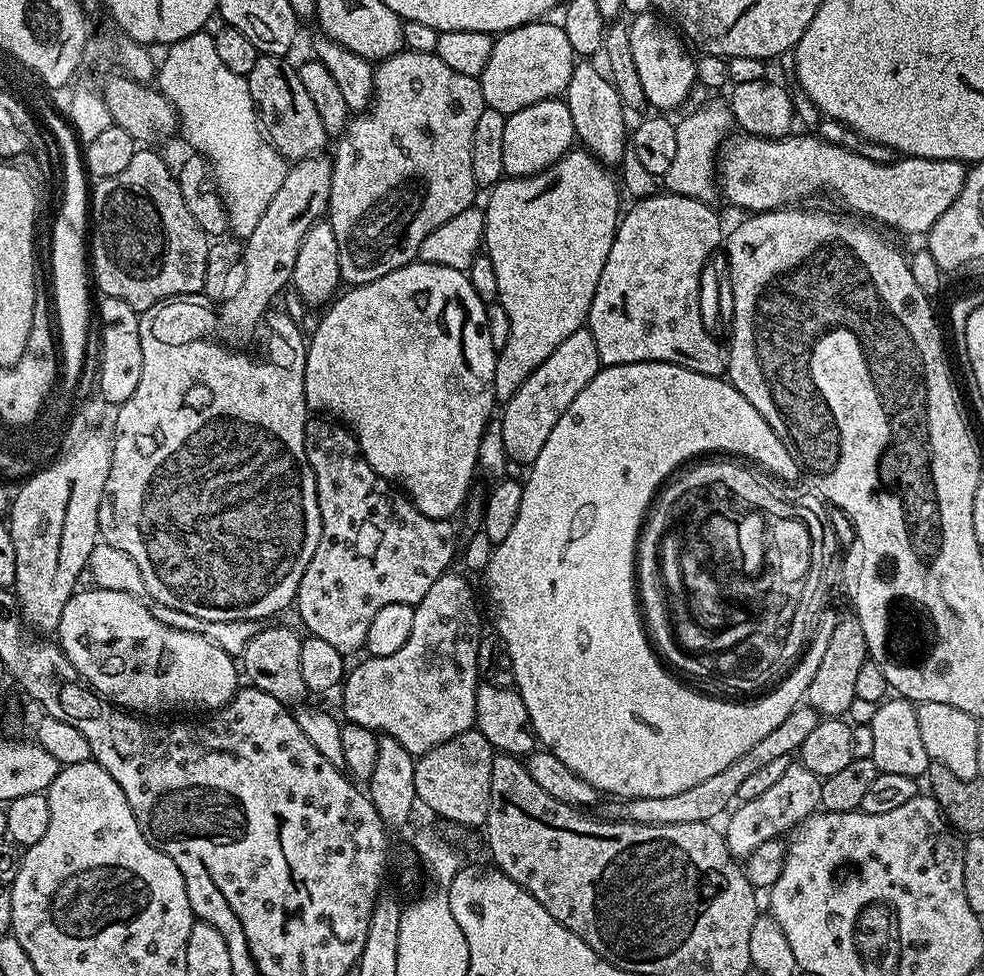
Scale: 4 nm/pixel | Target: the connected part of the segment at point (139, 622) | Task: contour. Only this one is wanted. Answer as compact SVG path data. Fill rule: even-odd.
M93 587L91 591L92 592L83 592L83 590L77 590L73 592L70 602L66 602L66 606L62 610L62 618L60 619L58 629L58 643L61 650L64 652L65 658L75 666L77 677L79 677L83 683L89 685L92 691L100 693L104 699L112 701L113 704L132 714L145 714L144 712L172 712L175 708L185 708L188 712L194 711L195 708L212 708L208 710L219 710L224 708L235 698L238 691L238 683L236 684L238 664L230 654L226 654L226 650L222 650L220 644L210 642L210 638L206 638L202 634L194 634L186 630L174 630L170 626L158 622L158 618L154 618L154 614L148 609L147 603L145 603L141 597L131 596L130 593L123 592L122 590L106 590L105 588Z

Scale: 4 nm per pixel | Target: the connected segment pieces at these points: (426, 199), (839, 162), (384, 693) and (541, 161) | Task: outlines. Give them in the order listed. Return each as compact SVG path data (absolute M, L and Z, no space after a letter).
M401 50L396 52L390 58L379 61L375 65L374 75L372 78L376 91L372 93L372 102L370 107L349 119L348 124L344 127L344 131L340 133L336 144L336 156L331 157L332 161L332 186L330 188L330 202L328 203L328 211L326 219L332 225L334 230L334 238L338 238L338 258L340 259L340 279L347 282L349 285L355 286L358 284L369 284L378 278L382 278L386 274L390 274L394 270L398 270L402 266L413 263L419 257L420 247L422 246L422 238L426 238L426 234L430 234L430 230L438 230L438 226L442 226L442 222L450 222L450 218L454 218L454 214L462 214L462 210L473 207L474 201L472 200L478 193L478 185L474 178L474 170L470 166L470 146L474 142L474 125L478 122L478 114L482 114L482 110L486 107L484 99L482 98L482 90L480 89L479 79L475 76L467 76L466 74L458 74L458 70L450 70L450 66L446 66L446 62L442 62L442 58L438 58L435 52L409 52Z
M732 134L724 141L722 149L718 154L718 192L722 197L725 196L730 203L736 208L745 208L745 213L755 214L757 212L771 212L775 209L791 205L798 202L802 196L808 196L814 192L833 192L842 203L848 208L853 208L856 212L861 212L869 221L878 220L885 224L888 228L897 228L900 232L920 232L926 234L934 226L934 222L938 222L938 218L942 218L942 214L946 214L946 210L950 210L950 206L954 206L954 198L958 198L958 194L962 194L962 186L968 177L968 168L963 160L935 160L934 158L918 158L917 156L905 156L897 158L894 162L883 164L882 162L870 162L870 158L862 158L860 151L851 152L845 148L834 146L830 142L820 139L819 135L812 136L796 136L789 134L780 139L772 139L770 137L758 137L745 134Z
M456 570L445 572L438 582L434 582L434 586L430 586L430 590L426 590L426 598L414 605L414 627L410 629L410 638L406 638L406 646L389 656L368 656L353 672L351 669L345 675L342 681L343 719L349 724L366 726L366 730L402 742L413 758L458 734L473 731L476 689L482 676L478 666L481 635L480 612L476 609L476 596L471 586Z
M564 98L534 102L534 106L526 106L506 118L506 130L502 138L502 166L505 177L533 176L546 170L554 162L561 160L573 147L572 142L577 139L574 121L570 116L570 106Z

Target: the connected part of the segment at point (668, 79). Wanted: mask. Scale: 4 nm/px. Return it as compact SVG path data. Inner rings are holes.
M651 11L631 17L629 36L635 69L638 70L647 103L653 104L656 107L653 109L656 110L678 107L691 94L692 87L695 89L698 84L696 60L688 53L689 45L663 19L657 18Z

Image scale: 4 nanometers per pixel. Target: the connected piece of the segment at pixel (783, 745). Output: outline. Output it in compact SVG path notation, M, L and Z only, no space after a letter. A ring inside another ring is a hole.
M798 706L786 718L786 722L782 722L782 726L774 726L774 730L770 730L770 734L766 734L766 738L761 738L755 746L750 746L750 750L746 750L738 762L730 762L726 770L706 778L706 782L698 782L698 786L690 786L690 790L681 790L679 794L669 794L667 798L612 798L607 801L609 804L599 805L599 815L642 826L678 826L682 822L706 824L715 821L715 816L723 817L729 811L728 803L736 800L738 789L746 777L752 776L761 766L767 766L771 760L799 753L802 742L806 742L806 737L812 733L817 722L818 714L813 708Z

